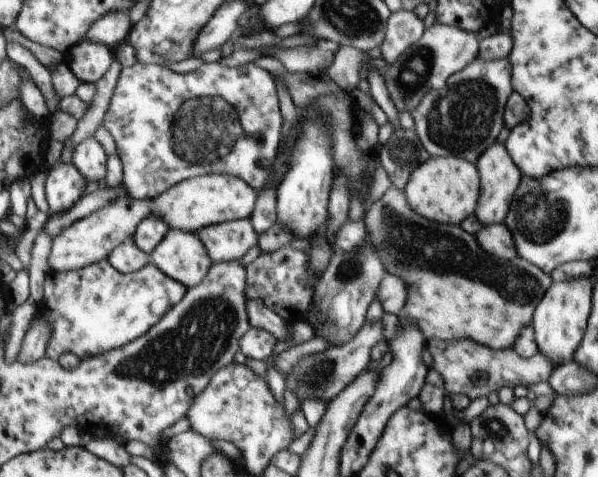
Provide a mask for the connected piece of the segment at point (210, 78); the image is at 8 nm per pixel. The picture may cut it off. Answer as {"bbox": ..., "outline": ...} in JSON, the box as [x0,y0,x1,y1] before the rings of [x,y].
{"bbox":[104,61,284,200],"outline":[[[142,61],[136,66],[125,67],[104,126],[116,140],[117,152],[124,161],[124,184],[130,196],[153,200],[185,180],[207,174],[237,176],[263,191],[281,154],[284,116],[275,78],[253,62],[234,68],[218,61],[205,62],[188,74],[178,74],[168,66]]]}

